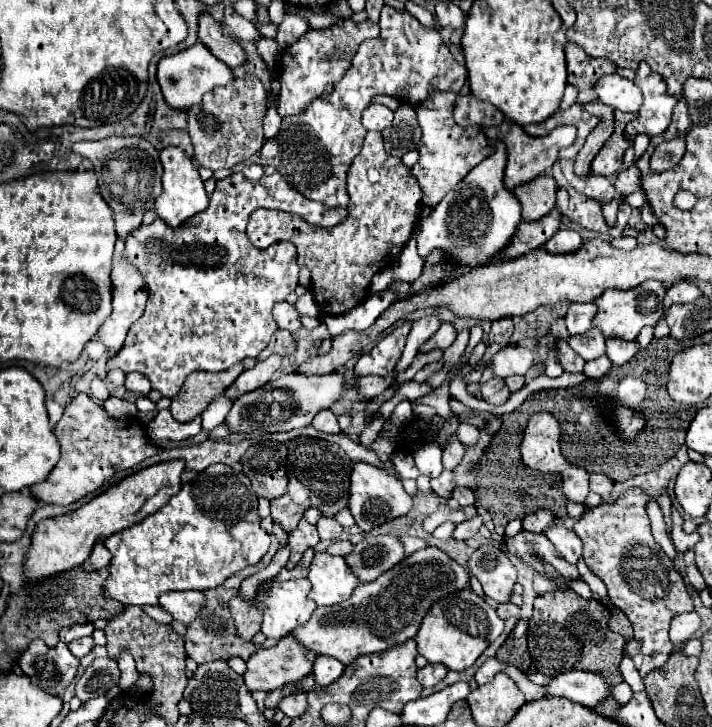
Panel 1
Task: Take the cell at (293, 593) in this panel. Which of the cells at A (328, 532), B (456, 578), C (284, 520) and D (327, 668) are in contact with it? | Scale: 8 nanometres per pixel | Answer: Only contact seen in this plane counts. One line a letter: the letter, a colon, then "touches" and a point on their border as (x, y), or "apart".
A: apart
B: touches (306, 621)
C: apart
D: apart

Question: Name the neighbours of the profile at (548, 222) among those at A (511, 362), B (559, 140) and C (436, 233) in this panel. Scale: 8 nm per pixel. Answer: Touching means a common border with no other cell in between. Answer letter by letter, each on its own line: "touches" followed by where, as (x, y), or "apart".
A: apart
B: apart
C: touches (511, 240)

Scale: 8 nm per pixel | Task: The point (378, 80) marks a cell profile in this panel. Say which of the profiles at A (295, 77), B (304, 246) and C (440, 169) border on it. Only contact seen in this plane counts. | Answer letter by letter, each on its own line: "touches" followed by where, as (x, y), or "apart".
A: touches (341, 78)
B: touches (348, 170)
C: touches (438, 90)

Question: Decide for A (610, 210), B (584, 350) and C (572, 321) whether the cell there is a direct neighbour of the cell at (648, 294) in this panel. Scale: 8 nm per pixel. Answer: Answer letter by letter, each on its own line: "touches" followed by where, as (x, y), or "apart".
A: apart
B: touches (600, 331)
C: touches (594, 313)

